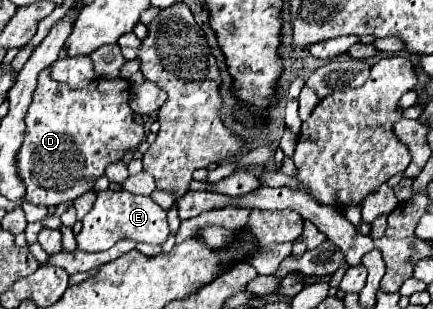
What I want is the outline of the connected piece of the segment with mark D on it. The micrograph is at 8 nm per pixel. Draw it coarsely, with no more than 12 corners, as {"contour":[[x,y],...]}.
{"contour":[[38,77],[16,169],[34,205],[94,189],[144,139],[130,81]]}

